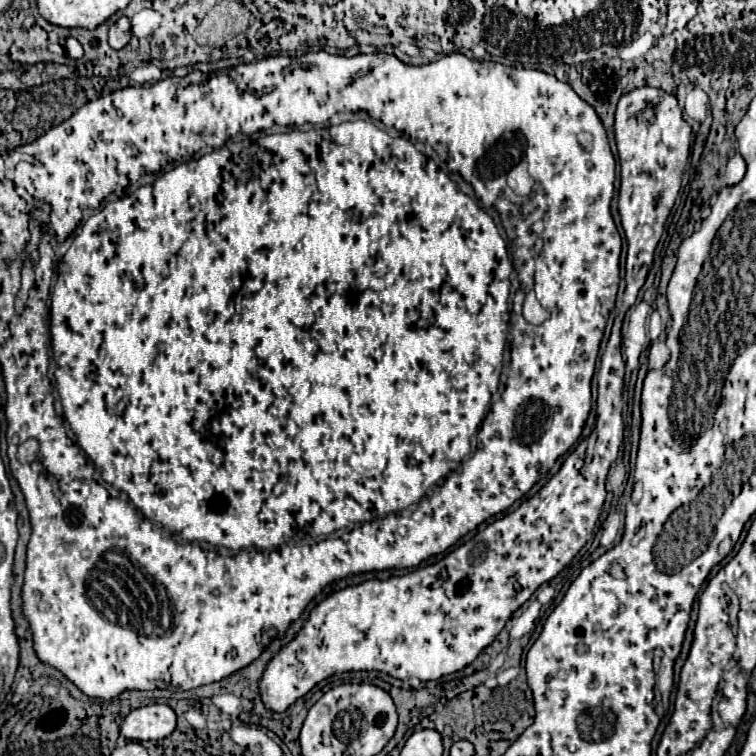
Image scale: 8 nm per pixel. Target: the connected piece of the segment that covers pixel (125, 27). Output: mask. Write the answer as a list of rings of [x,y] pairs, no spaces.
[[[120,17],[116,23],[112,23],[108,31],[108,42],[112,45],[112,49],[122,49],[130,37],[132,37],[132,25],[128,17]]]

